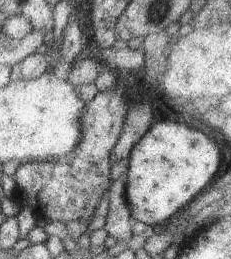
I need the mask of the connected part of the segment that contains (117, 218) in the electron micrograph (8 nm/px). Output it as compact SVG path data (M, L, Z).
M121 180L112 181L109 192L109 209L104 229L108 235L121 240L130 241L133 232L132 223L136 219L131 215L126 198L126 185Z

